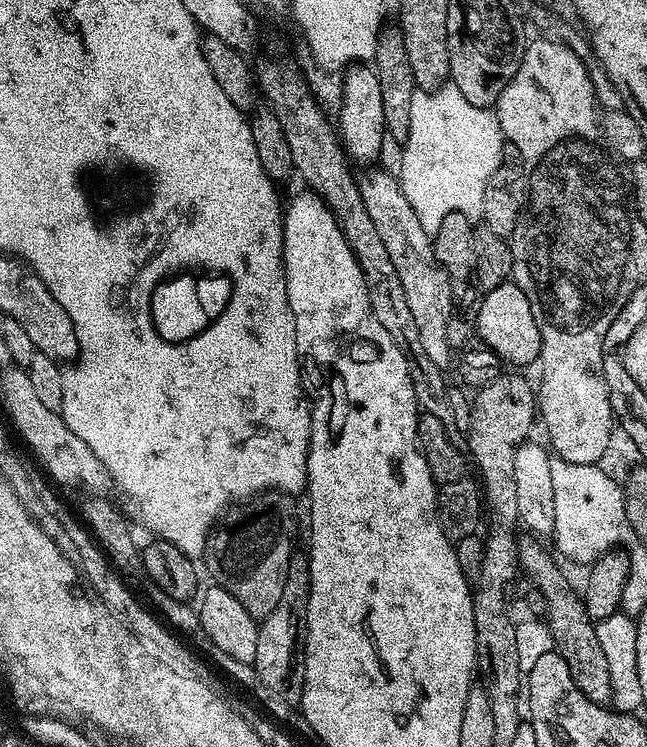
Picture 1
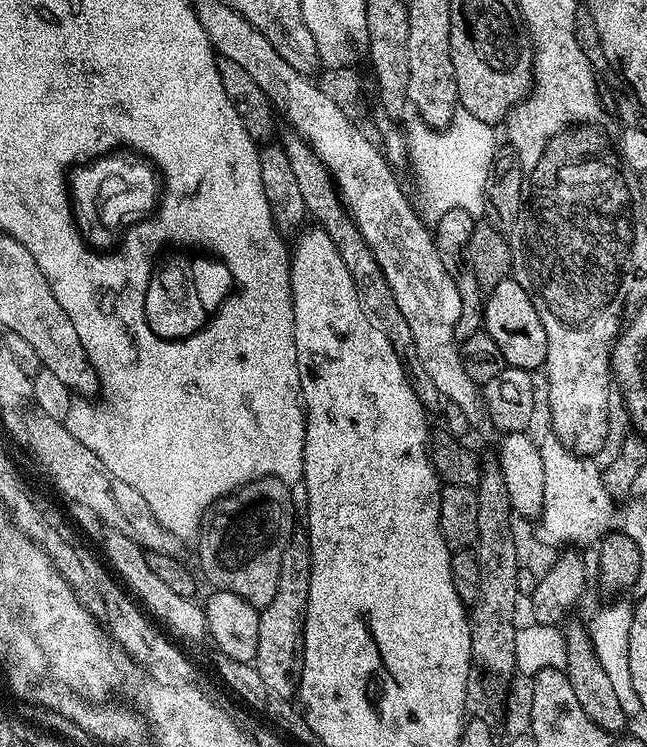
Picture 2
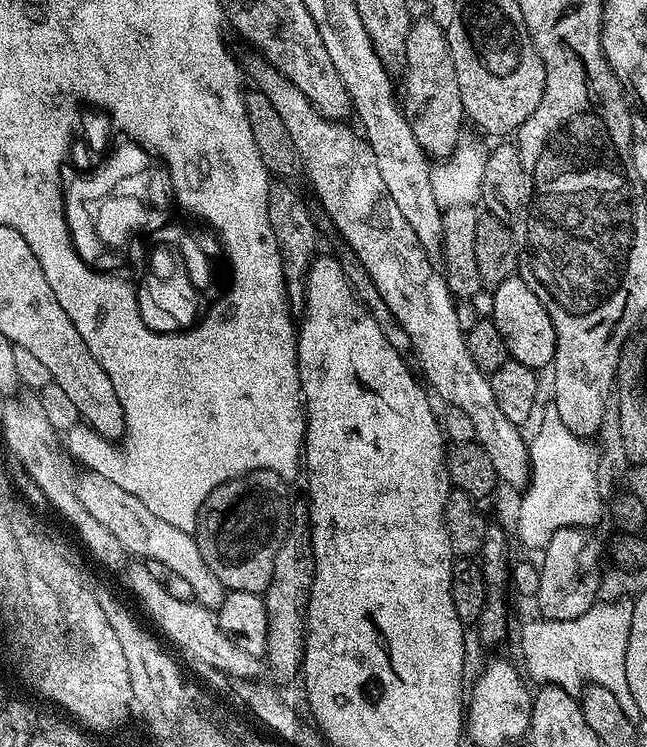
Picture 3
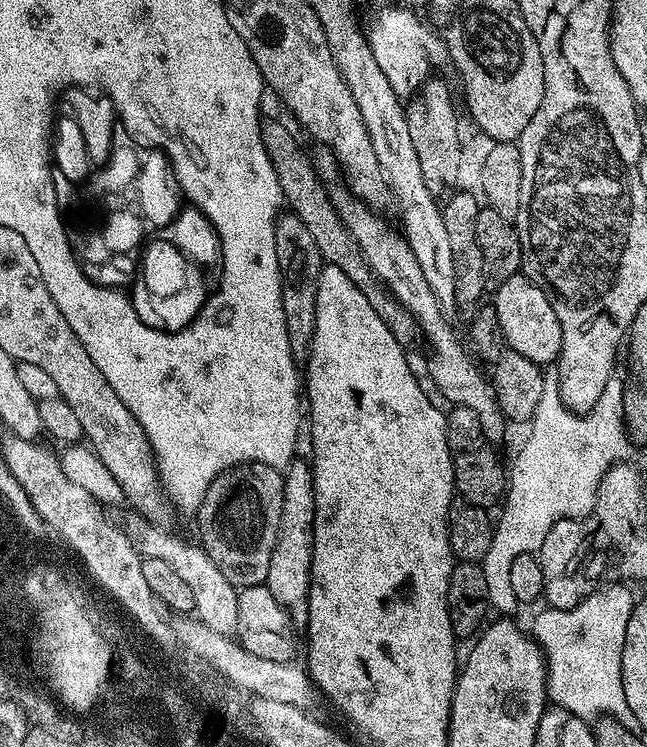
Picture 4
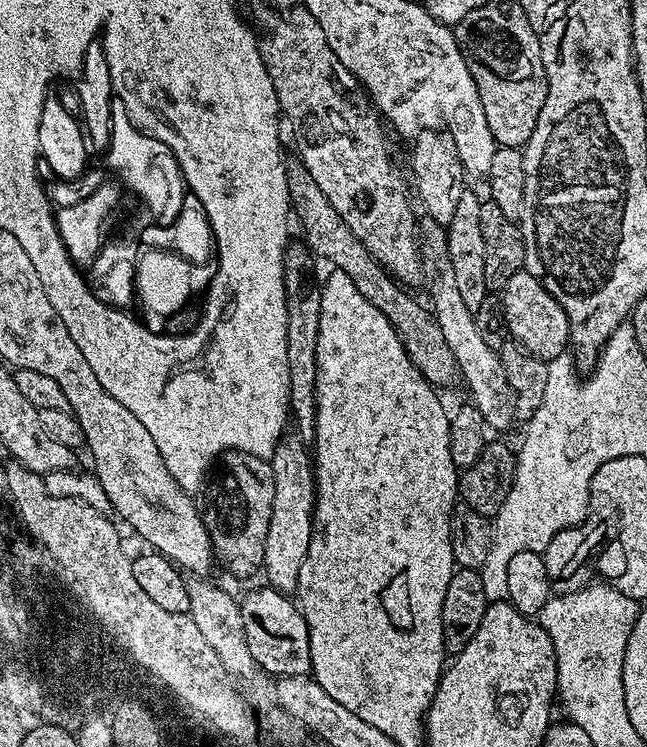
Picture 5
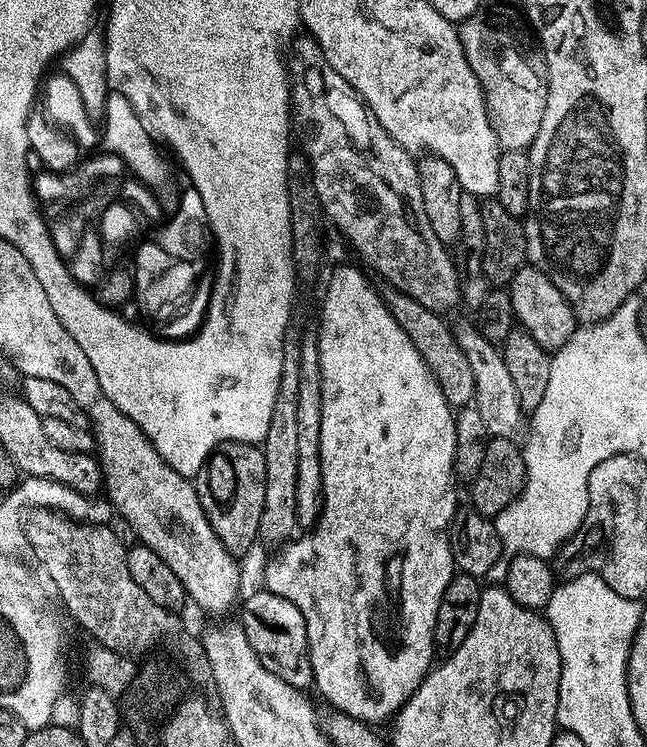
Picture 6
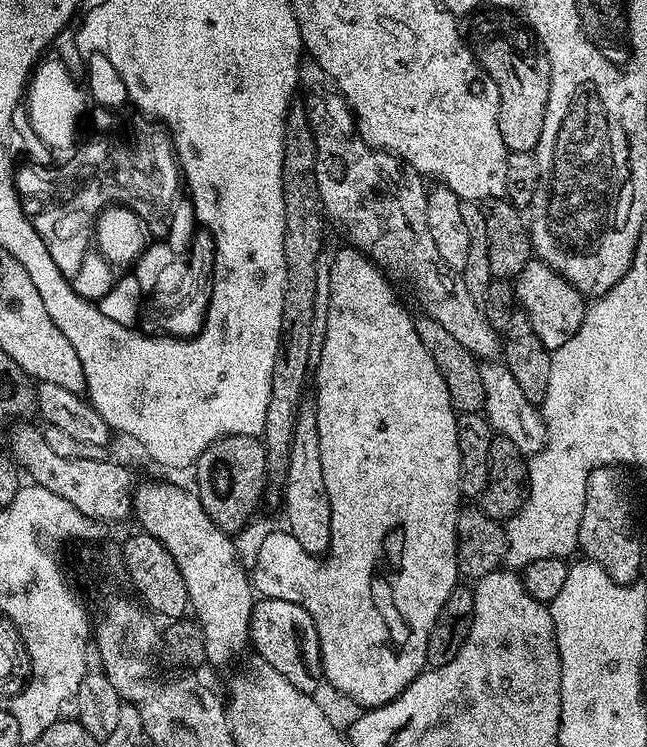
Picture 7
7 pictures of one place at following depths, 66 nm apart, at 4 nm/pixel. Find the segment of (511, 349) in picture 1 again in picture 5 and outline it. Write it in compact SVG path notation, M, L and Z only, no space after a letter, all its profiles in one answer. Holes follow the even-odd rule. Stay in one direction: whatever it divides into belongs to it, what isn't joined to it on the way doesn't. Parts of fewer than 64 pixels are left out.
M523 270L514 274L514 278L510 278L510 282L506 282L502 290L502 299L504 321L509 337L515 343L521 344L530 354L547 361L563 356L569 351L570 326L566 310L558 306L556 299L546 290L546 286L542 286L542 282L538 282L538 278L534 278L534 274Z

